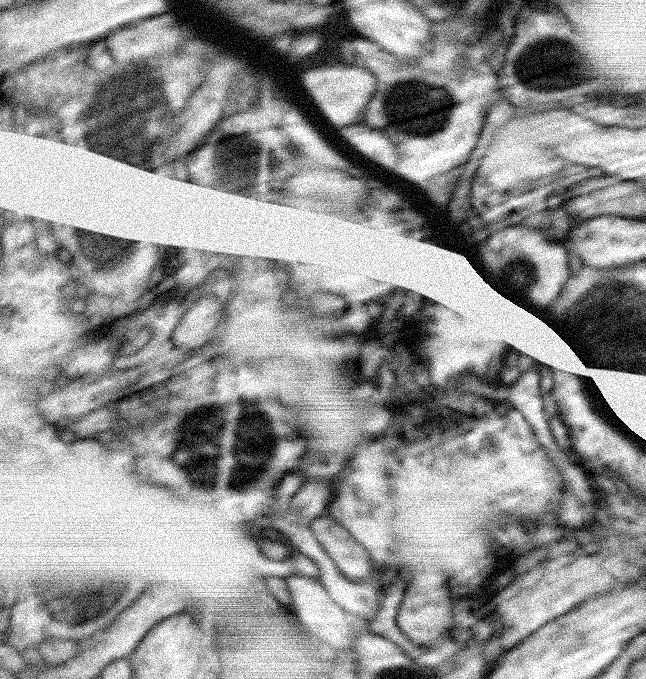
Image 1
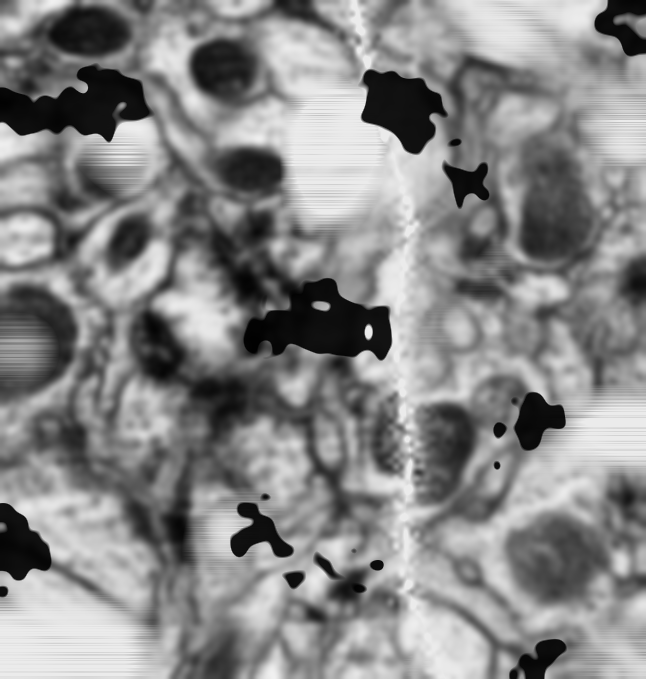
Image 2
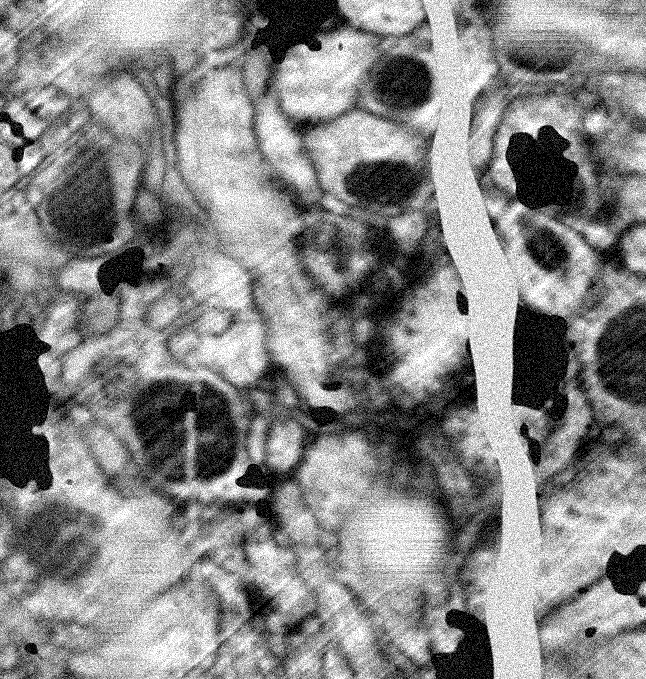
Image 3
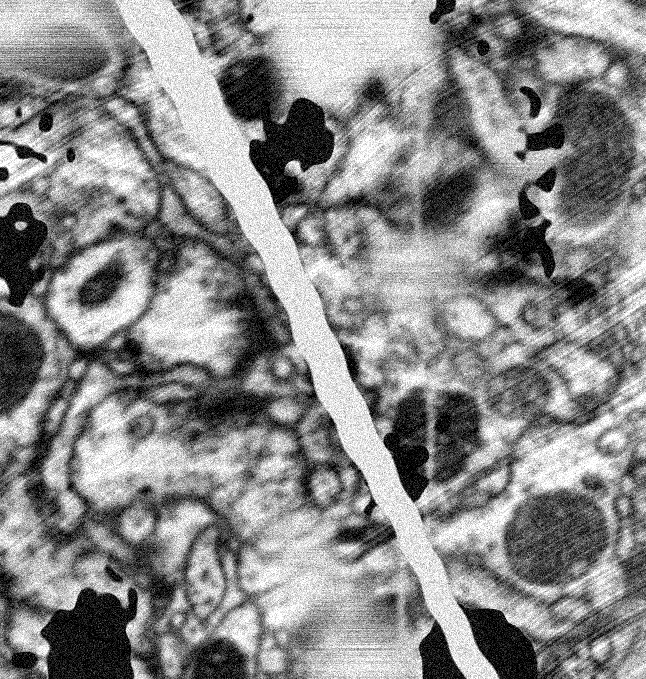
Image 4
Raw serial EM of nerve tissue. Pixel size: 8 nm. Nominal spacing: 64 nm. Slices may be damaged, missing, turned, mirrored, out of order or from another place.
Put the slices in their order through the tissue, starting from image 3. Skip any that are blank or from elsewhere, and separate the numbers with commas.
3, 2, 4, 1

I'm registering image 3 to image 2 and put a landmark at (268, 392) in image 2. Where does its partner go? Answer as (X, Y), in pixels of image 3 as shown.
(353, 410)

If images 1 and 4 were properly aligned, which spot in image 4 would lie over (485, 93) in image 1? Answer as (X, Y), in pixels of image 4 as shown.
(141, 87)

